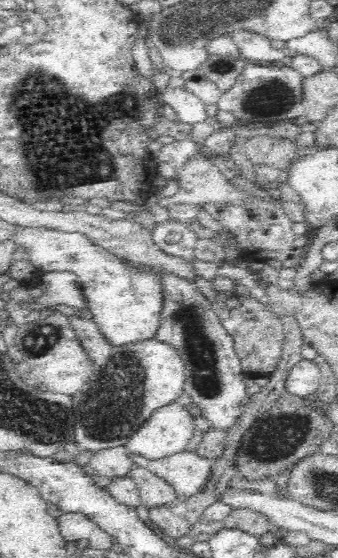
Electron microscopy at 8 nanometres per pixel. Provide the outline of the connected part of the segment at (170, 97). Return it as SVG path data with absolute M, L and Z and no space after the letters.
M176 76L169 80L169 88L158 94L162 101L169 104L179 121L194 125L206 119L206 104L185 88L186 80L183 76Z

